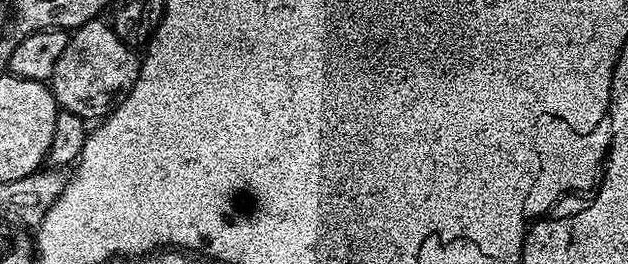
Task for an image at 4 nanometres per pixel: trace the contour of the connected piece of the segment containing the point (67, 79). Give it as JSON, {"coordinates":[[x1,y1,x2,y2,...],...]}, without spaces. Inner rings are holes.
{"coordinates":[[95,19,84,23,78,29,73,30,68,36,68,47,60,54,60,60,56,62,56,71,50,76,49,86,54,93,54,98,59,110,71,112,83,119,101,119,110,112,112,106,136,83,138,72,142,66,139,54,131,46,123,43,120,38,110,30,105,20]]}

